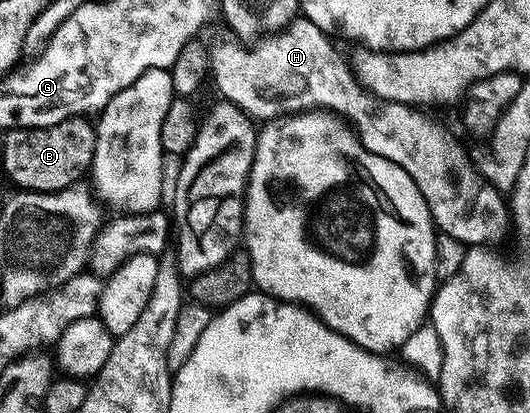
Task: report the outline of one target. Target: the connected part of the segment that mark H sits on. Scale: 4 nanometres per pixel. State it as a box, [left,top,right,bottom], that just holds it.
[209,17,370,120]

